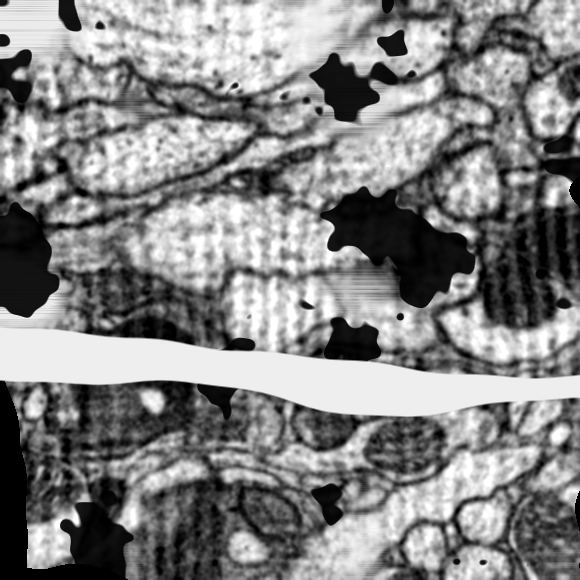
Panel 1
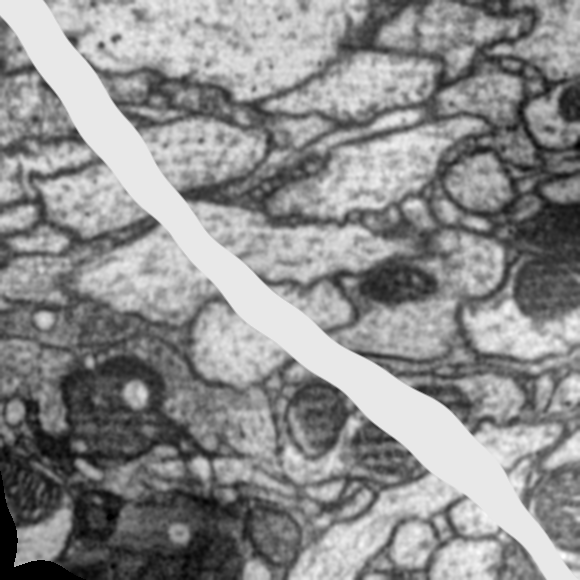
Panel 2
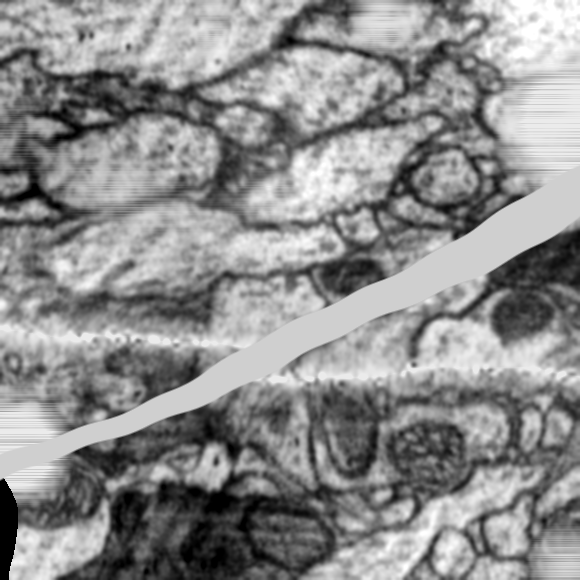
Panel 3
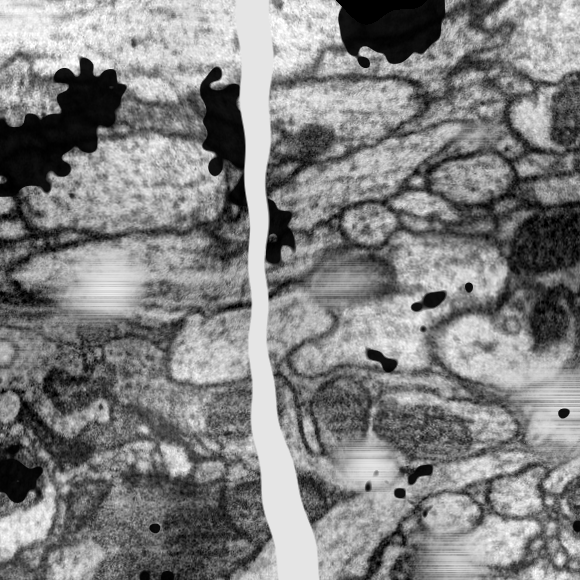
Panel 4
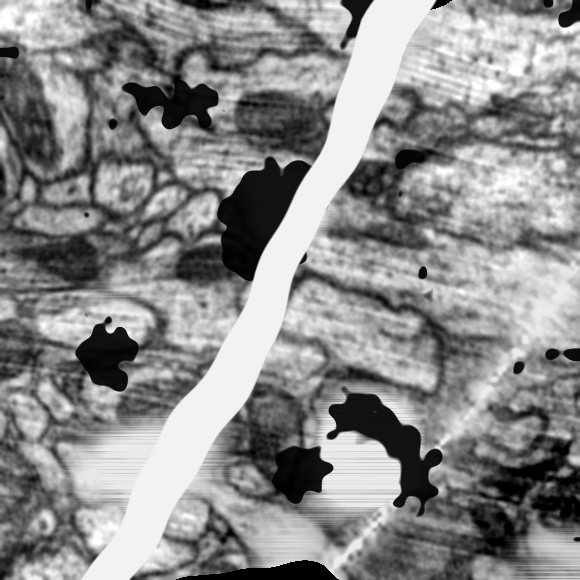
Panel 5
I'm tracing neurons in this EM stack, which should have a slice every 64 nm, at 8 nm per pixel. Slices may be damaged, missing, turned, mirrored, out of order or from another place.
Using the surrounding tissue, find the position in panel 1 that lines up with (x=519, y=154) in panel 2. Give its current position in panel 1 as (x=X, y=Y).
(x=505, y=147)

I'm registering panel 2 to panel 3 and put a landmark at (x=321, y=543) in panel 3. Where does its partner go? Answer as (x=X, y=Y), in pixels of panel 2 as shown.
(x=295, y=537)

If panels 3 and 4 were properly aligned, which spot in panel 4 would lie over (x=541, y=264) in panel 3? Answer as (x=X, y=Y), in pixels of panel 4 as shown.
(x=563, y=243)

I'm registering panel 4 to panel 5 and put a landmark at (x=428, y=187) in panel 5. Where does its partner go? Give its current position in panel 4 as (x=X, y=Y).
(x=184, y=194)

